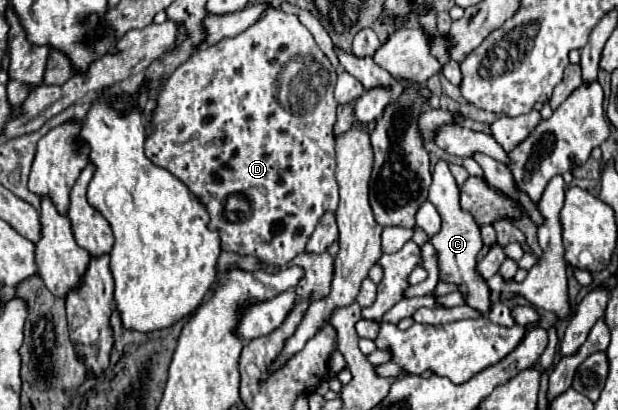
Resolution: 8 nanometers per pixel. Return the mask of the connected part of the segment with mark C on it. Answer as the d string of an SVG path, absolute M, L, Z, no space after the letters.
M439 161L435 165L433 183L429 187L429 201L437 207L437 211L441 215L441 231L431 237L431 243L437 251L439 279L445 283L457 285L459 293L463 295L465 305L469 305L471 309L475 309L481 315L487 315L489 307L491 307L491 291L487 287L485 279L477 273L477 255L483 247L483 239L481 239L479 225L475 223L473 215L463 211L459 205L459 189L457 189L457 183L445 161Z

